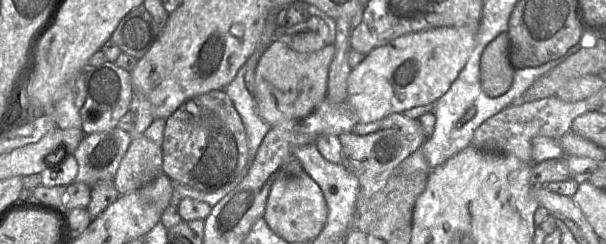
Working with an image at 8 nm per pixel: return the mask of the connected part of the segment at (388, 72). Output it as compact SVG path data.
M441 27L400 36L387 45L373 49L357 67L351 70L347 79L347 103L357 114L359 123L371 123L393 113L403 113L414 107L436 103L436 101L449 90L452 83L463 70L475 45L476 32L464 27Z

